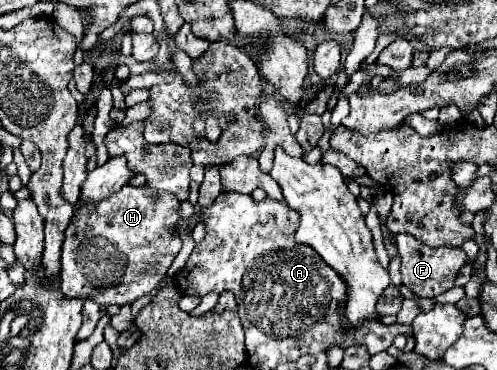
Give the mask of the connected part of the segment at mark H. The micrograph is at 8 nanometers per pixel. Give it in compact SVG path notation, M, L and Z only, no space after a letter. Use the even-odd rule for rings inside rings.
M124 185L118 193L110 195L108 199L104 199L104 201L98 205L98 211L88 217L88 221L90 221L90 223L84 225L84 211L78 211L78 213L72 217L72 221L70 221L68 229L66 229L66 239L64 239L64 245L62 245L62 287L60 287L62 293L64 293L64 297L82 297L82 299L92 297L98 305L126 305L126 303L132 303L134 299L138 299L138 297L146 295L148 291L152 291L152 289L166 277L166 271L168 271L170 263L174 261L174 257L178 255L178 251L180 251L180 247L182 247L182 241L180 241L178 231L176 231L176 223L180 221L180 201L178 201L176 195L172 195L172 193L156 193L156 189L152 189L152 187L150 187L150 193L148 193L148 191L142 189L142 187ZM146 243L150 243L150 253L136 253L136 251L138 251L142 245L146 245Z

